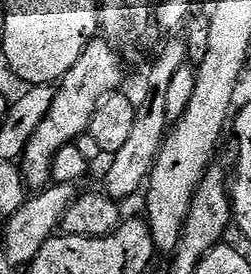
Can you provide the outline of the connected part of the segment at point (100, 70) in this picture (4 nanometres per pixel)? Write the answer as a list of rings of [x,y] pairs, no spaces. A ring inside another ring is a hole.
[[[105,38],[91,39],[84,53],[80,53],[80,61],[76,61],[76,65],[72,65],[72,69],[68,69],[68,73],[57,84],[52,109],[48,109],[48,117],[44,117],[40,129],[32,133],[28,149],[20,160],[22,180],[31,192],[44,191],[51,186],[50,174],[56,153],[60,153],[60,149],[87,134],[96,109],[107,97],[121,88],[118,86],[122,83],[122,61],[117,53],[119,54]]]

